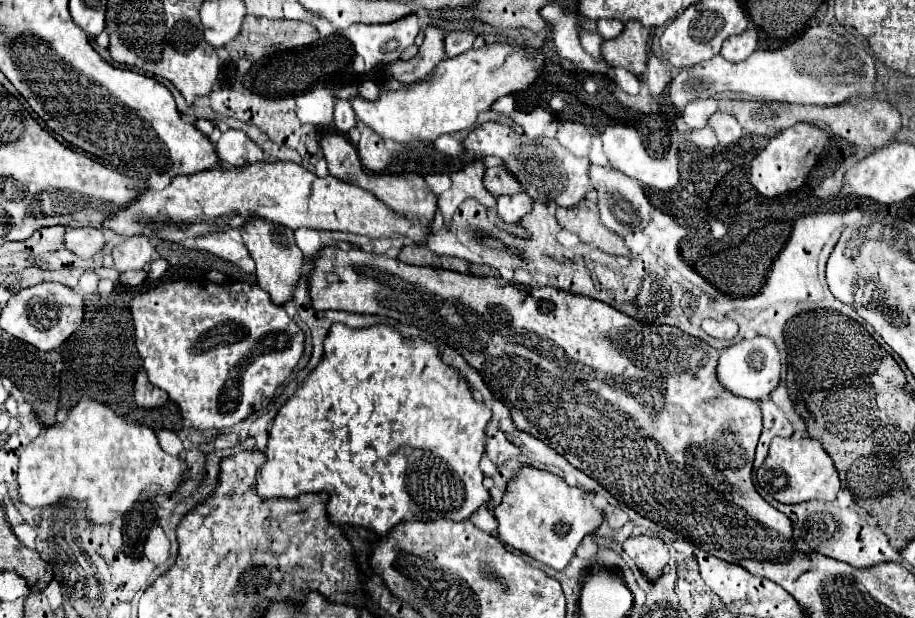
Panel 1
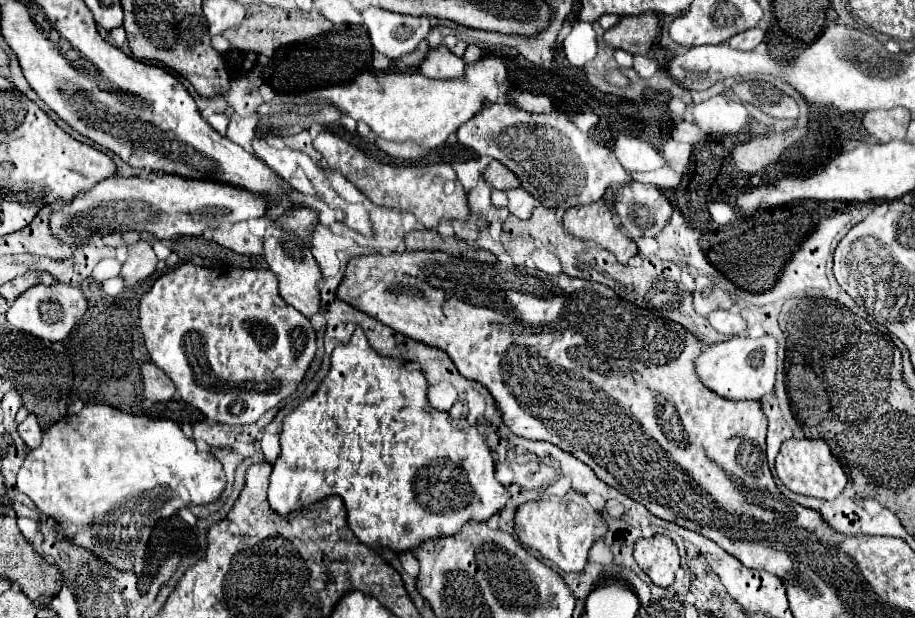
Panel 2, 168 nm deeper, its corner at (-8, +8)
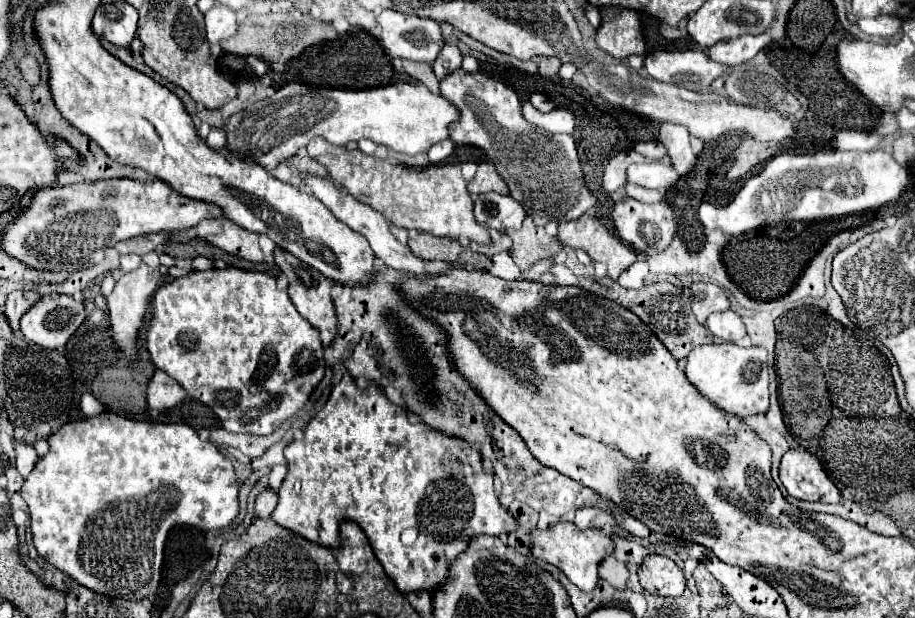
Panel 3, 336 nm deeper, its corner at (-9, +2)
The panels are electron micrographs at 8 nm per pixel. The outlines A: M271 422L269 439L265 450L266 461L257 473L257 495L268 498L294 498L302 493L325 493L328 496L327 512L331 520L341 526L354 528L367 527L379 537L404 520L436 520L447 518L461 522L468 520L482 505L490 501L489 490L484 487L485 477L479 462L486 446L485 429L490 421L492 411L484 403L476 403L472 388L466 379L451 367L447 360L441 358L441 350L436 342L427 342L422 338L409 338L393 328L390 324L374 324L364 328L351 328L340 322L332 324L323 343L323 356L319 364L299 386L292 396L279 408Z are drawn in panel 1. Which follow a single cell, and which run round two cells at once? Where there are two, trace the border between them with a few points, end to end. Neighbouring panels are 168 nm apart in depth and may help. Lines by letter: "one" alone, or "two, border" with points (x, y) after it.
A: one

